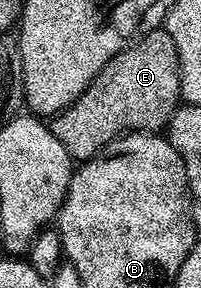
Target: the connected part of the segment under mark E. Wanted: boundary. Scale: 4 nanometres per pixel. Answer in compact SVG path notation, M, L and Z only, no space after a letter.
M164 29L150 31L139 39L128 43L127 48L118 51L97 73L95 80L87 86L85 93L71 106L59 112L50 120L51 132L65 145L72 160L86 161L113 139L118 139L124 133L159 133L167 126L173 117L175 108L181 100L178 87L178 55L173 38Z

